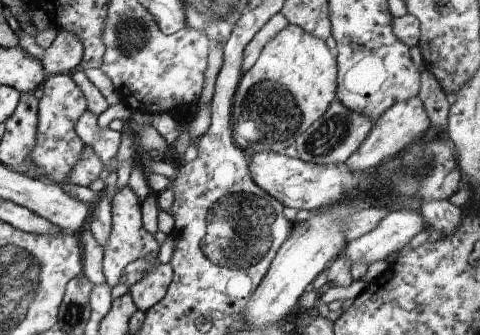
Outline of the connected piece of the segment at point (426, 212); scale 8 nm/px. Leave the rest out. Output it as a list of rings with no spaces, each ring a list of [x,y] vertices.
[[[423,199],[419,211],[430,230],[437,229],[445,234],[453,233],[463,217],[461,209],[449,200]]]

